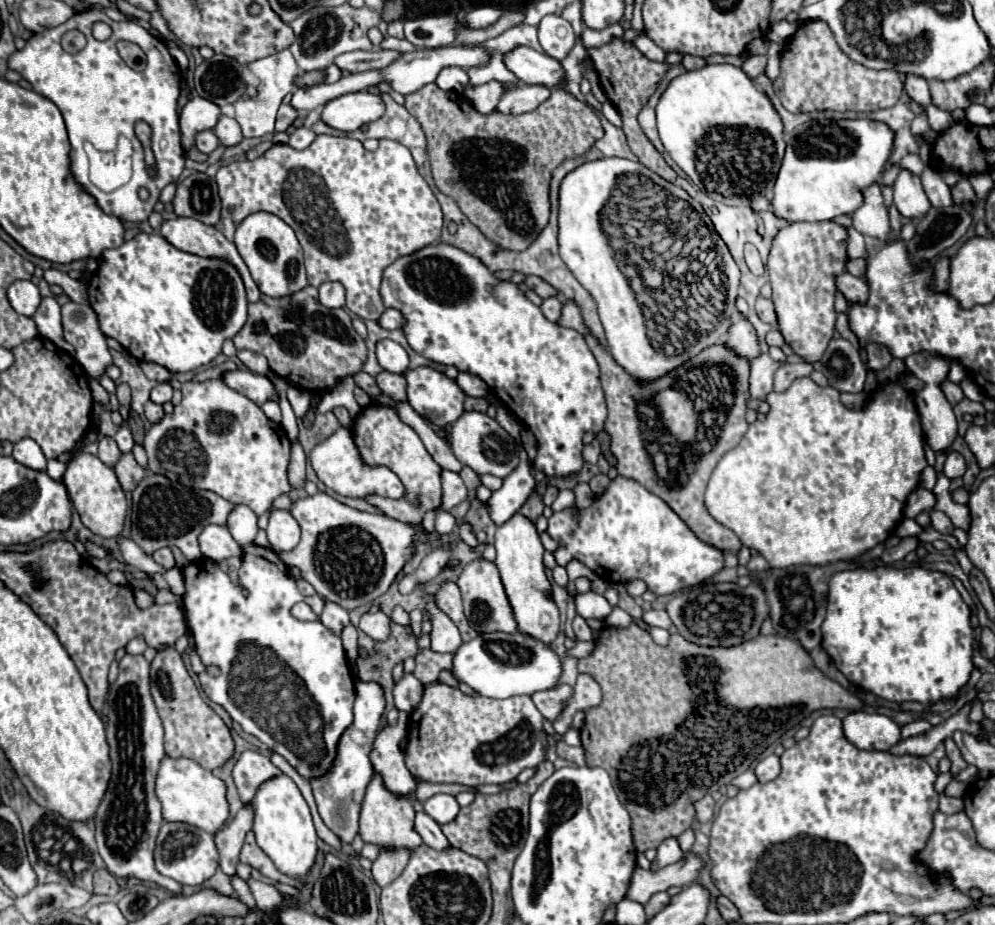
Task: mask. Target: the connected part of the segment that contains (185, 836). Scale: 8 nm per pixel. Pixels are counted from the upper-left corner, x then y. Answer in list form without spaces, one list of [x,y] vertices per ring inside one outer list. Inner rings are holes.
[[[164,823],[160,827],[154,859],[160,875],[172,877],[182,885],[202,885],[218,869],[218,849],[214,845],[214,837],[186,823]]]

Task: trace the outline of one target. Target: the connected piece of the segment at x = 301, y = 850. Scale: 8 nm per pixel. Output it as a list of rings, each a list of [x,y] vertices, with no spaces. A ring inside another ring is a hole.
[[[286,775],[266,781],[254,797],[254,811],[254,835],[258,847],[272,859],[280,873],[294,879],[304,879],[316,861],[318,835],[312,825],[310,809],[294,781]]]

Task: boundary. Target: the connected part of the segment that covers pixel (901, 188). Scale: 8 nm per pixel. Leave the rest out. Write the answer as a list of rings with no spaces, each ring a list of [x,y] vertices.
[[[902,169],[894,183],[894,205],[908,219],[920,219],[930,209],[930,201],[922,189],[920,177],[908,169]]]

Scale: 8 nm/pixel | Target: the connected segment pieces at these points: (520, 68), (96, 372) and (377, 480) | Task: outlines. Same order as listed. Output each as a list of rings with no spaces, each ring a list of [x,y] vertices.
[[[518,47],[508,53],[504,61],[508,69],[528,85],[544,85],[554,89],[558,87],[558,81],[562,81],[562,63],[544,53],[536,53],[530,47]]]
[[[68,301],[62,307],[62,325],[64,325],[64,339],[74,347],[75,359],[84,369],[88,377],[100,377],[107,366],[113,363],[106,337],[100,331],[98,315],[90,305],[80,305],[74,301]]]
[[[338,429],[334,435],[330,435],[328,439],[324,439],[322,443],[318,443],[310,455],[308,455],[318,479],[332,491],[336,491],[338,495],[346,495],[346,497],[356,497],[356,499],[364,499],[370,493],[378,493],[384,497],[392,497],[392,499],[400,499],[406,495],[406,487],[402,485],[402,481],[386,467],[368,467],[362,463],[360,453],[356,449],[356,443],[352,439],[352,433],[348,429]]]

